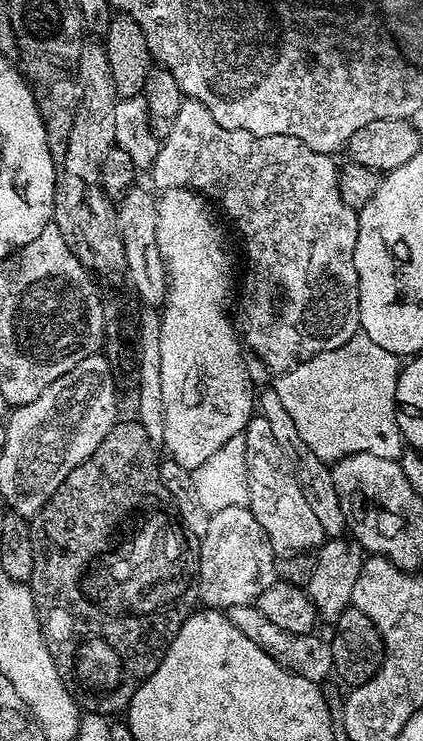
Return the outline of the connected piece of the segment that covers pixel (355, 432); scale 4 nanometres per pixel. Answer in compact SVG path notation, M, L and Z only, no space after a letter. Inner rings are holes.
M357 334L350 342L338 346L338 350L318 354L291 372L277 375L274 390L278 398L282 398L282 406L286 406L290 418L294 418L302 442L306 442L320 460L335 462L350 454L374 454L377 458L399 460L406 451L406 441L396 417L396 387L401 367L401 357L390 354L390 350L382 350L382 346L370 342L368 336Z

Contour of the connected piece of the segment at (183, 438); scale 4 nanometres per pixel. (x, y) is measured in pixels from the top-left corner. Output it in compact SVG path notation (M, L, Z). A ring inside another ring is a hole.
M169 188L159 193L156 201L156 213L158 214L158 250L164 259L164 269L168 275L168 292L164 295L162 311L159 313L161 320L161 352L162 352L162 401L165 407L165 436L163 447L168 447L167 455L174 462L178 462L183 468L189 470L202 466L214 450L222 450L230 438L241 435L244 427L252 421L254 415L254 392L252 396L252 376L248 373L248 364L244 361L245 349L242 347L241 337L238 335L238 328L232 325L228 317L228 311L232 308L232 287L238 284L238 268L232 265L232 252L228 249L228 240L224 237L224 228L216 221L212 213L213 205L199 192L190 188Z

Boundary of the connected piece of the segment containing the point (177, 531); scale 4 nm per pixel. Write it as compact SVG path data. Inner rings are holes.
M132 418L121 419L112 427L110 434L102 438L102 446L98 446L98 450L94 450L94 454L90 454L90 458L83 460L77 468L70 470L62 486L54 490L54 494L44 503L42 510L38 510L30 520L29 536L30 542L33 543L33 572L30 587L36 616L40 620L40 629L46 646L52 644L49 648L50 658L54 658L54 666L58 666L58 674L66 690L84 712L99 712L100 715L107 717L111 717L112 712L123 713L134 698L140 680L155 668L164 646L170 639L174 639L172 634L180 627L180 620L188 619L198 604L198 556L193 545L192 548L188 545L190 537L184 531L184 525L180 523L170 503L168 492L160 481L160 460L156 452L158 452L157 445L152 444L140 423Z

